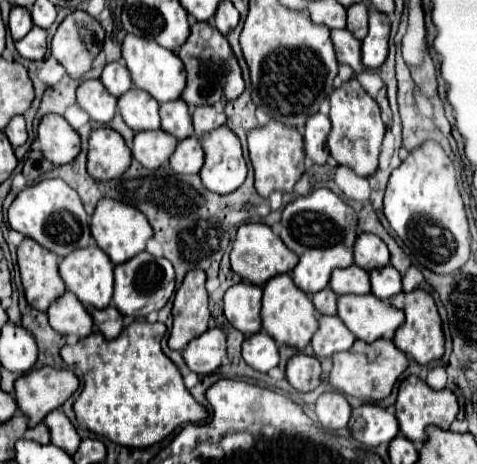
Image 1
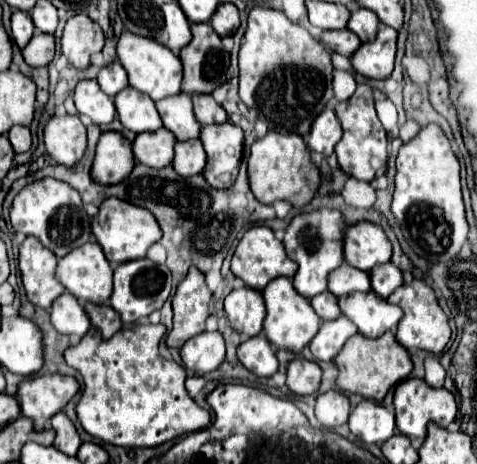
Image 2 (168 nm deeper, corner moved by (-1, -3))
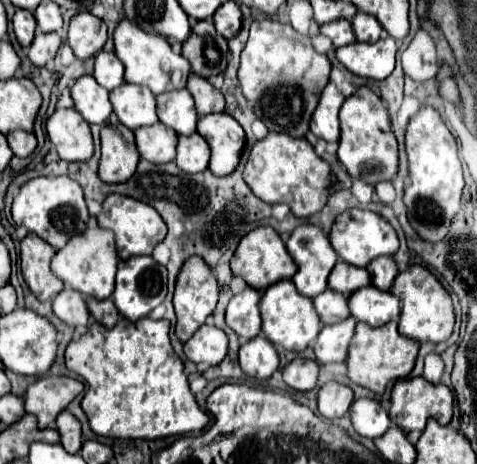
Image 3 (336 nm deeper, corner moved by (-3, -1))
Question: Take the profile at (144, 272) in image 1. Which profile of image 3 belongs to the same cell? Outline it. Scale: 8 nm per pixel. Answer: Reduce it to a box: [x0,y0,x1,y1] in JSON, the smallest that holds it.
[111,256,167,322]

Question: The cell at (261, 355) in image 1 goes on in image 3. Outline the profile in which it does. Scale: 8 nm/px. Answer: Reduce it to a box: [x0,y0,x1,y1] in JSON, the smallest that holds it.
[239,334,279,380]

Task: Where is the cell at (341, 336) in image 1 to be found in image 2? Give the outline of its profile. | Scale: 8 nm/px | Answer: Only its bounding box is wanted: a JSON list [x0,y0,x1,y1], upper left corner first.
[309,316,357,362]

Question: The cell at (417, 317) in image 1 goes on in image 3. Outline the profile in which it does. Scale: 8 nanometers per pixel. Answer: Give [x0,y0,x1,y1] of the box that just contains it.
[389,264,455,342]

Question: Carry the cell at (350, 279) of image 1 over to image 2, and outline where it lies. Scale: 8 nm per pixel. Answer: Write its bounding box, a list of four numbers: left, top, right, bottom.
[329,264,371,296]

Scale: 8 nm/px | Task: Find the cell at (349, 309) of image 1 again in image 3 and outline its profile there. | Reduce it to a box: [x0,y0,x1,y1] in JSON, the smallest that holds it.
[349,286,401,328]

